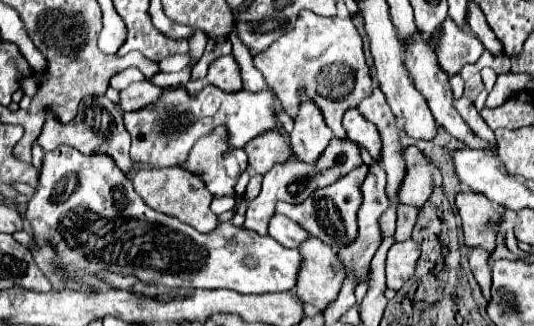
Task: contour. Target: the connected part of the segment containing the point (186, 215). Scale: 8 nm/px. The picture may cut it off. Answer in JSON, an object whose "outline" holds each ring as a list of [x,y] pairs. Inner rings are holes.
{"outline":[[[164,167],[164,169],[142,169],[134,175],[134,189],[144,199],[144,203],[160,213],[172,215],[194,229],[206,233],[218,225],[218,217],[208,209],[212,193],[208,193],[206,183],[200,175],[186,171],[184,167]]]}

